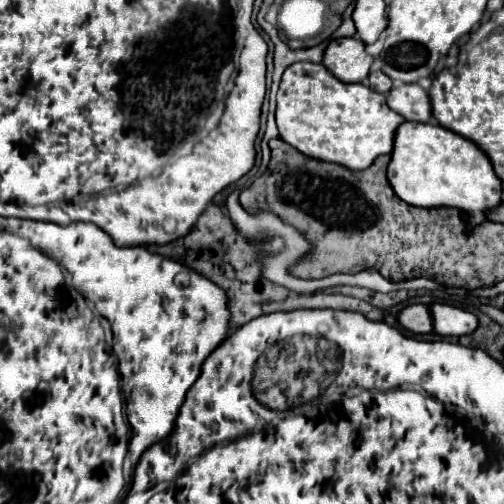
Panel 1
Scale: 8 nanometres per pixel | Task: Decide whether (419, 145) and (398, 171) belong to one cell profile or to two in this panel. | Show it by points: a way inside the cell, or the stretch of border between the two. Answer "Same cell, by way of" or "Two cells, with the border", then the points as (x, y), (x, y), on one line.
Same cell, by way of (416, 165)

